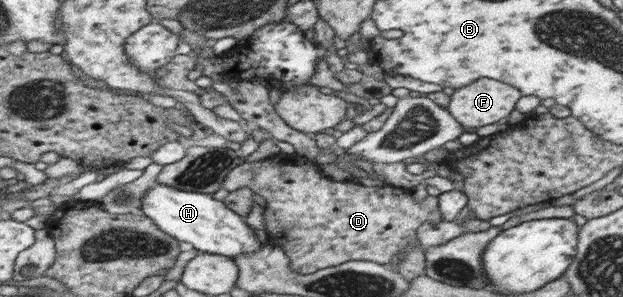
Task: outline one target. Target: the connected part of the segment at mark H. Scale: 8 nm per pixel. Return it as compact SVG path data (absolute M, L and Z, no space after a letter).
M155 183L141 197L140 215L153 220L157 227L177 242L188 243L198 253L222 255L233 260L237 256L254 254L260 249L260 241L254 236L252 228L244 223L230 207L213 199L210 194L194 191L178 191Z

